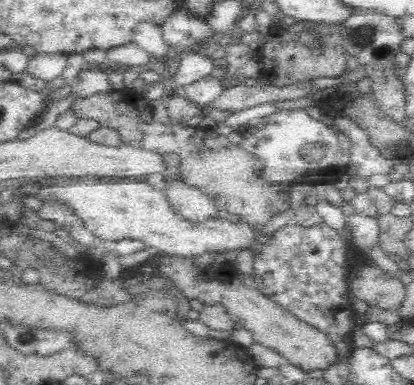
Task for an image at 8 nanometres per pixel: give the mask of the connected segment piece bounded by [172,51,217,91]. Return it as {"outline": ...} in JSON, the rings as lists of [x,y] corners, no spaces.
{"outline":[[[202,51],[186,52],[186,54],[182,52],[180,56],[184,58],[180,60],[181,65],[177,74],[172,77],[179,91],[183,86],[213,76],[217,70],[214,60],[208,58]]]}

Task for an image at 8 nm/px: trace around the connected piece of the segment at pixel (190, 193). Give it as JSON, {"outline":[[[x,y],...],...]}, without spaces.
{"outline":[[[170,180],[158,186],[158,190],[166,197],[173,211],[184,218],[201,221],[217,216],[215,204],[195,184]]]}

